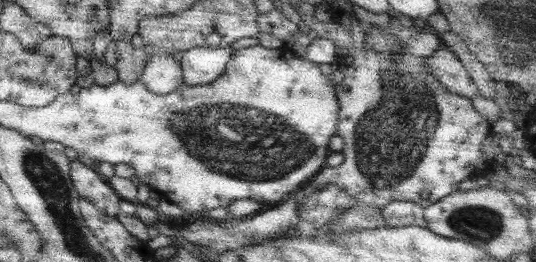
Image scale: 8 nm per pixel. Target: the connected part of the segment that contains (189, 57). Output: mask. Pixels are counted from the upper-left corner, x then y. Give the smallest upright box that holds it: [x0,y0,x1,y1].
[181,46,233,86]

